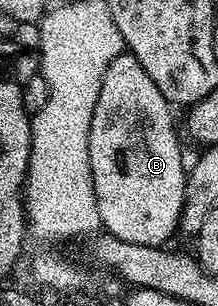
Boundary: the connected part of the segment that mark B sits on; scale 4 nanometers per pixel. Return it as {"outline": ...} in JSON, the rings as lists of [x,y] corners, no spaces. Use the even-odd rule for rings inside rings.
{"outline":[[[130,54],[118,56],[109,64],[109,70],[105,70],[105,78],[101,82],[101,94],[97,94],[97,106],[93,110],[93,122],[89,126],[89,166],[93,174],[93,190],[97,194],[97,210],[99,211],[100,225],[110,235],[121,238],[125,242],[134,244],[148,244],[154,248],[166,245],[167,239],[171,235],[176,235],[179,227],[179,219],[183,213],[183,203],[185,202],[185,186],[187,185],[188,169],[183,168],[183,148],[179,145],[179,136],[175,133],[175,120],[171,117],[172,105],[167,103],[165,94],[157,90],[153,78],[145,74],[145,66],[137,62],[137,58]]]}

